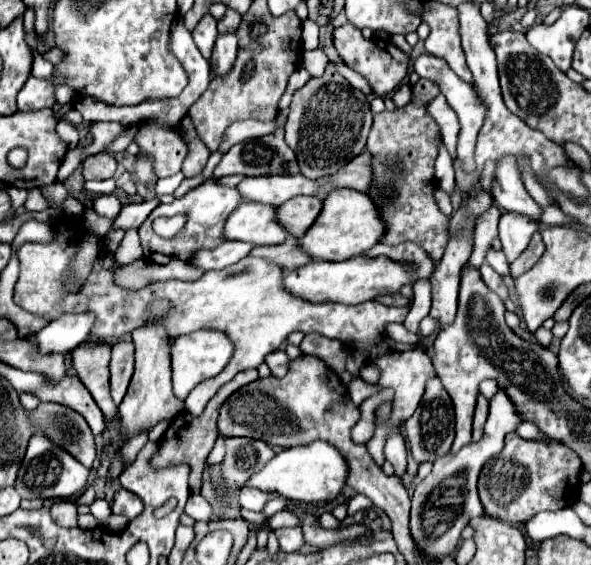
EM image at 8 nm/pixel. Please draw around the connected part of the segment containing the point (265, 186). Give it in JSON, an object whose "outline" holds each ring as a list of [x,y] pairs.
{"outline":[[[297,174],[297,176],[243,178],[237,184],[237,190],[245,202],[279,206],[285,200],[299,194],[317,194],[319,186],[321,186],[319,180],[309,180],[303,174]]]}

